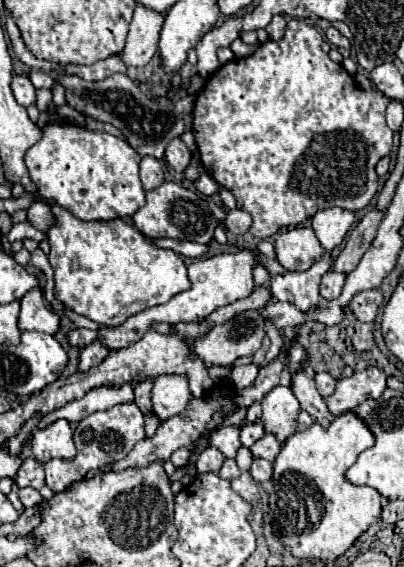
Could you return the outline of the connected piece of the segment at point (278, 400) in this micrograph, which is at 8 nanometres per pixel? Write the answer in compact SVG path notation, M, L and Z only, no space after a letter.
M275 386L271 392L265 394L261 400L263 414L261 414L261 426L267 434L273 434L281 444L295 432L297 426L297 414L299 414L299 402L289 386Z

